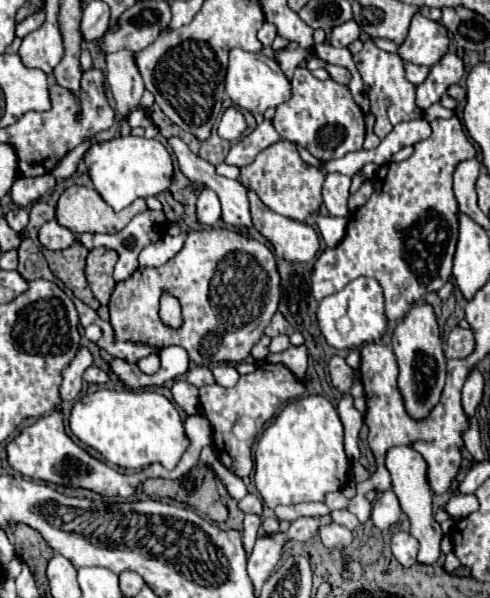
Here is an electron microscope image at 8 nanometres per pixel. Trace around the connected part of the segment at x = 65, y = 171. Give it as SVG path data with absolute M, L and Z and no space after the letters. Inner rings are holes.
M90 141L78 145L78 149L70 151L70 153L56 165L56 169L52 171L52 175L54 175L56 179L66 179L66 177L70 177L70 175L76 171L78 163L82 161L82 153L86 153L88 147L90 147Z

